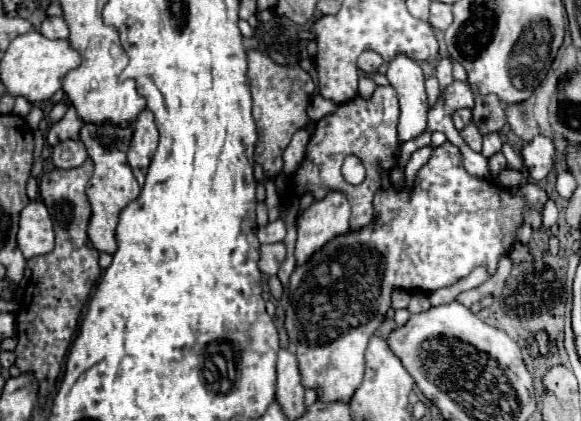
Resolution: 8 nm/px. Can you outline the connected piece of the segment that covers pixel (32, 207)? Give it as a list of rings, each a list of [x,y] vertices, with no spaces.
[[[31,201],[21,211],[17,245],[25,255],[25,259],[51,253],[55,245],[55,233],[53,233],[53,223],[49,219],[47,207],[41,201]]]

